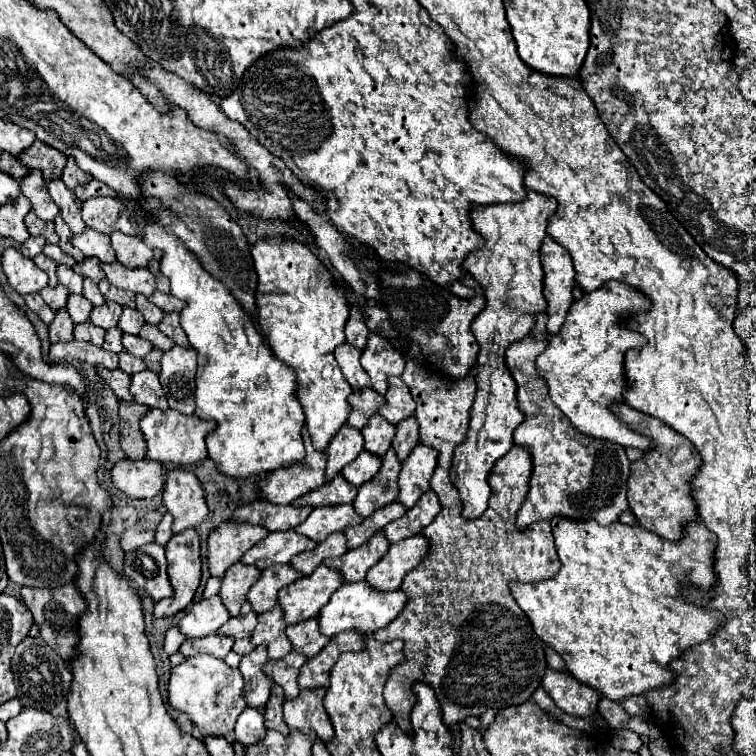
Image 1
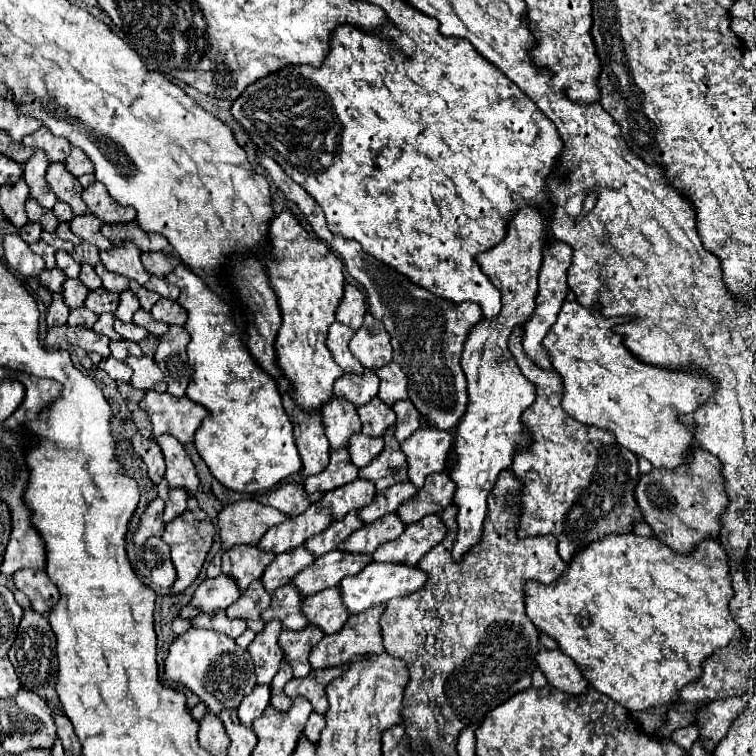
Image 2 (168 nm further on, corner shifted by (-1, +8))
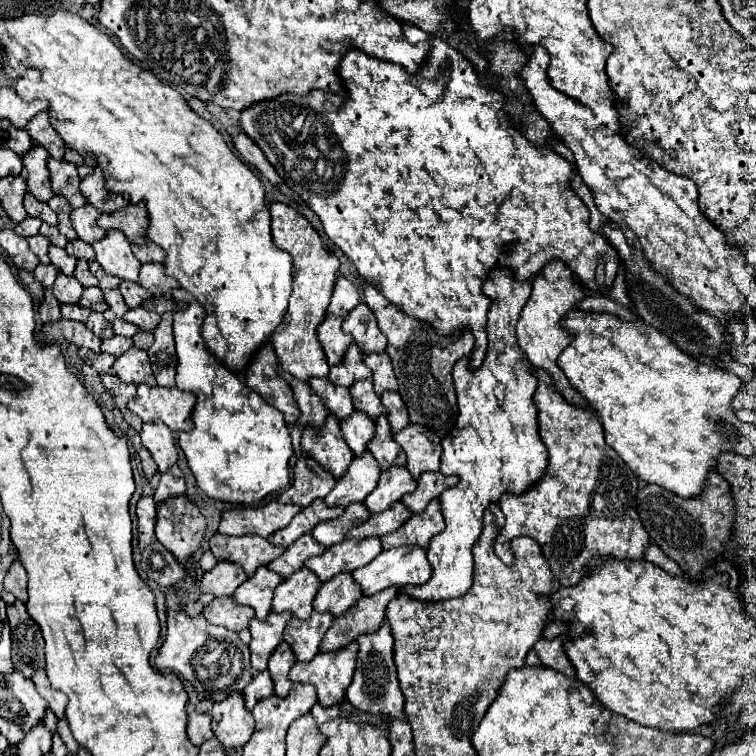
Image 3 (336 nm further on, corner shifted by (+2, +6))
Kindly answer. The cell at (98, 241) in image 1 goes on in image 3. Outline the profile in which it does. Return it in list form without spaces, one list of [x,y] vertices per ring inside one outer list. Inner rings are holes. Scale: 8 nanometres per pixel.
[[[86,204],[86,206],[82,206],[82,208],[72,210],[70,220],[72,220],[72,226],[74,226],[74,230],[78,232],[78,238],[80,238],[80,240],[92,244],[92,242],[102,240],[102,238],[106,236],[106,230],[98,228],[98,224],[96,224],[98,216],[100,216],[100,212],[98,212],[98,208],[94,208],[92,204]]]

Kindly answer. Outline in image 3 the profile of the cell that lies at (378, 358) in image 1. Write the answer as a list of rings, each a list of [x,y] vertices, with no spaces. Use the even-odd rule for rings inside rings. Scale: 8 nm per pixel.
[[[360,302],[350,314],[344,316],[344,332],[352,334],[362,354],[382,352],[386,348],[386,336],[380,332],[372,310]]]

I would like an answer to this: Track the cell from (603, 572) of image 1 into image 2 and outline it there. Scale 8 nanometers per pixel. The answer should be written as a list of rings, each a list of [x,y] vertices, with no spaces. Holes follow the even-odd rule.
[[[633,532],[627,534],[607,534],[605,538],[599,538],[597,542],[591,542],[589,546],[585,546],[585,550],[579,550],[577,554],[573,554],[571,562],[567,564],[567,570],[561,574],[561,578],[557,578],[557,582],[551,584],[543,584],[543,582],[535,582],[529,580],[525,582],[523,590],[525,590],[525,612],[529,616],[529,620],[547,636],[555,638],[559,648],[571,656],[577,664],[577,668],[581,670],[581,674],[585,676],[585,680],[599,690],[601,694],[607,694],[611,700],[619,702],[621,706],[625,706],[629,712],[641,712],[649,706],[661,706],[661,704],[671,704],[675,702],[675,698],[679,696],[681,688],[689,682],[695,682],[701,676],[701,662],[705,658],[709,658],[715,650],[727,646],[731,640],[737,640],[743,636],[741,626],[737,626],[731,618],[731,612],[727,608],[731,596],[733,596],[732,580],[729,576],[729,566],[727,566],[727,556],[725,550],[719,546],[719,542],[715,538],[705,538],[699,542],[697,548],[693,548],[693,552],[689,554],[677,554],[671,548],[667,548],[663,542],[659,542],[655,536],[651,538],[643,538],[637,536]]]

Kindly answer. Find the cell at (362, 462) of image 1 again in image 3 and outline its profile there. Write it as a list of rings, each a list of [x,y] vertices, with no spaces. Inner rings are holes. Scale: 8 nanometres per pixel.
[[[354,410],[352,416],[348,416],[346,420],[342,420],[340,428],[342,428],[344,440],[348,442],[348,446],[356,456],[360,456],[366,450],[366,444],[376,434],[374,422],[364,412],[358,412],[358,410]]]

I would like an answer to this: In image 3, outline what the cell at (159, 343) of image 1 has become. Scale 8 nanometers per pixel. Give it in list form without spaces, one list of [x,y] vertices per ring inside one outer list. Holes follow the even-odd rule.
[[[138,306],[138,308],[130,308],[130,310],[124,314],[124,320],[136,324],[136,326],[142,328],[142,330],[152,332],[152,330],[156,328],[156,324],[160,322],[160,316],[158,316],[156,312],[146,310],[144,306]]]

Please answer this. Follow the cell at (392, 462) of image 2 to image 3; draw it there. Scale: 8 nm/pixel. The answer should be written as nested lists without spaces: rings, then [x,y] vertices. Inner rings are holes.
[[[386,414],[378,416],[376,436],[374,436],[374,440],[370,440],[368,450],[374,454],[374,458],[378,460],[382,470],[386,470],[390,466],[406,466],[406,454],[402,452],[402,448],[398,448],[396,440],[392,438]]]

